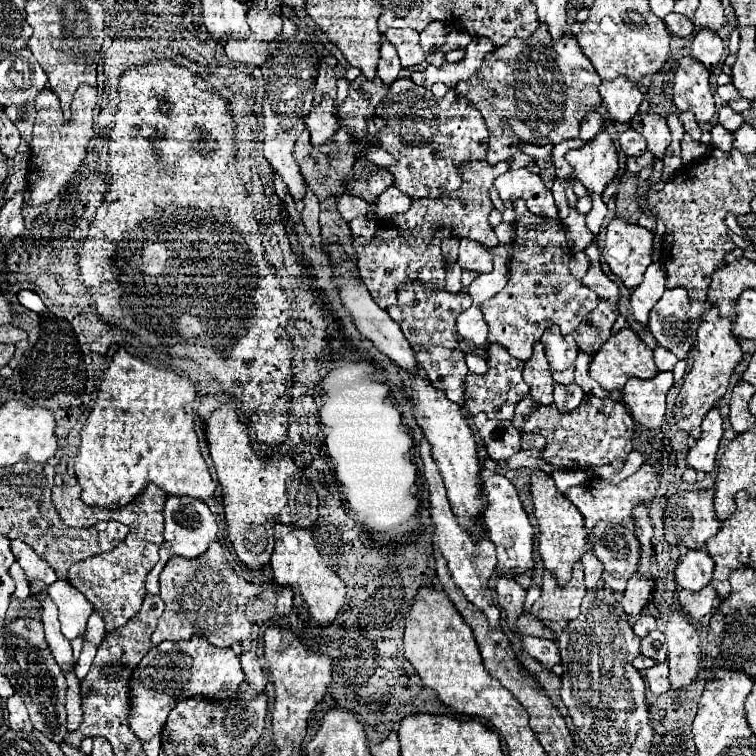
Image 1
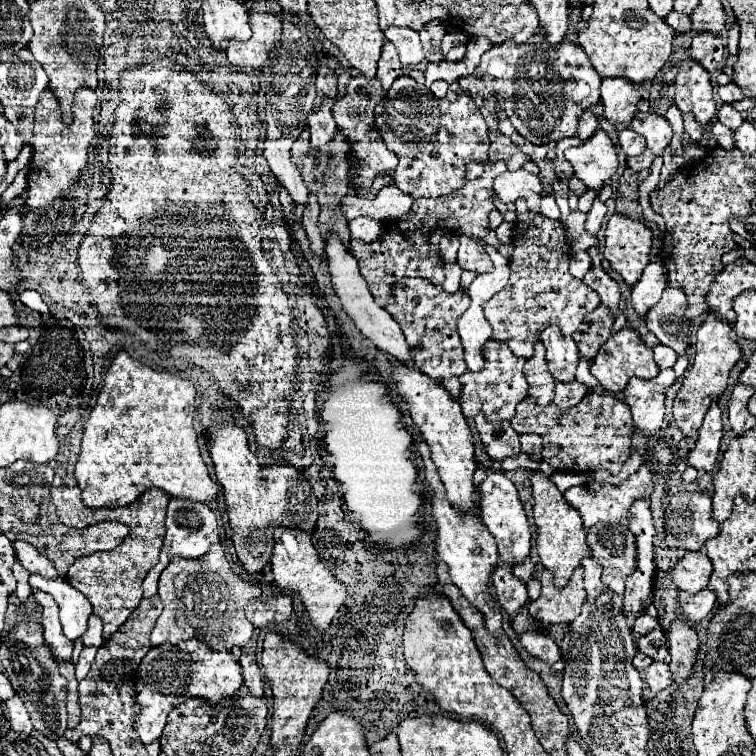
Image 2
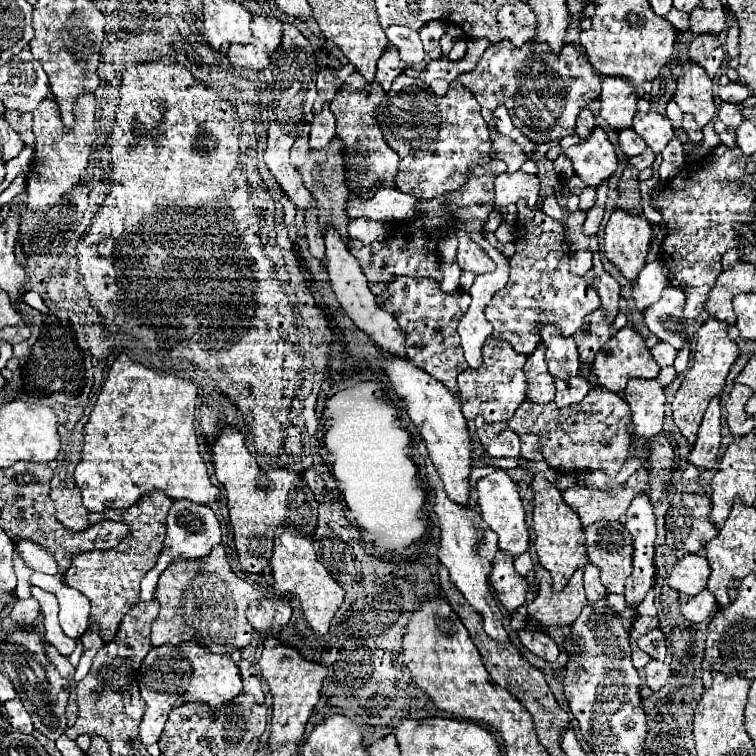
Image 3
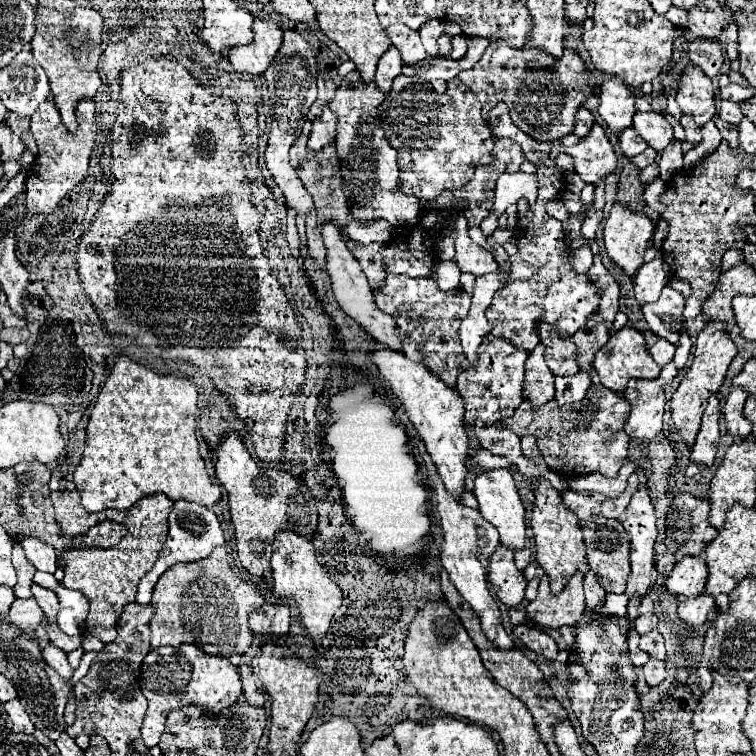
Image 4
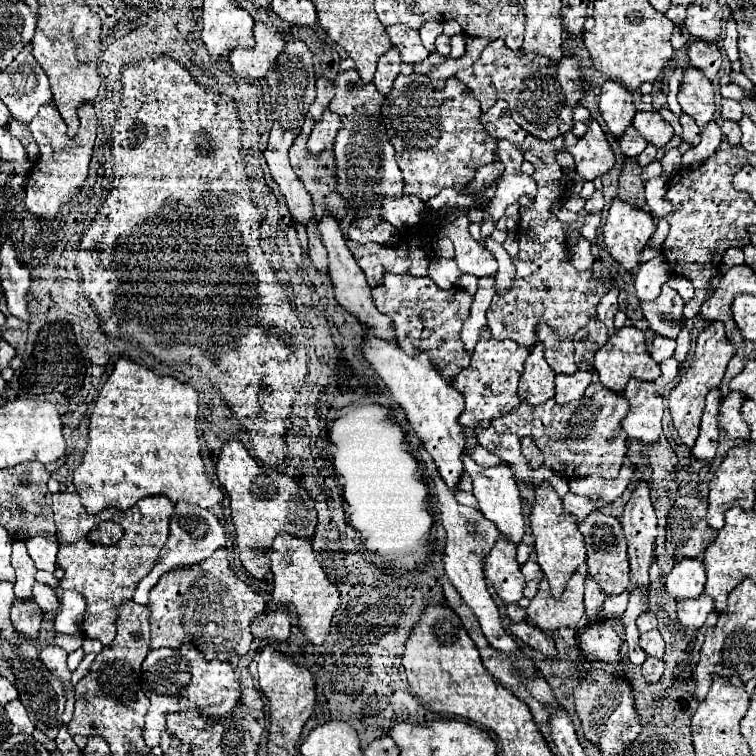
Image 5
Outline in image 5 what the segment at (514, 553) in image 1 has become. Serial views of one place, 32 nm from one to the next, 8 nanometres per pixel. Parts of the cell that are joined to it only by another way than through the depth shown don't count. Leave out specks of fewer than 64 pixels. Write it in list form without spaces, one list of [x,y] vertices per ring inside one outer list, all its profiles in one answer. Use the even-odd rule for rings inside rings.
[[[464,454],[462,456],[462,464],[464,464],[464,472],[472,478],[472,484],[474,484],[474,496],[480,504],[480,512],[496,524],[496,528],[510,536],[510,540],[514,544],[518,544],[524,536],[524,518],[522,518],[522,504],[520,504],[520,492],[518,492],[518,486],[516,486],[516,480],[514,480],[514,474],[508,466],[492,466],[492,468],[484,468],[480,466],[478,462],[472,460],[470,454]]]

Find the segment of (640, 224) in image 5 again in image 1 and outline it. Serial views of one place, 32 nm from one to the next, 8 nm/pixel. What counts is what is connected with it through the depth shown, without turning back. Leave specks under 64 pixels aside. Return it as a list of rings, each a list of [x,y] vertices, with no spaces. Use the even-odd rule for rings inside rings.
[[[622,218],[610,220],[606,228],[602,256],[628,288],[636,288],[642,282],[644,270],[652,262],[652,238],[650,230]]]

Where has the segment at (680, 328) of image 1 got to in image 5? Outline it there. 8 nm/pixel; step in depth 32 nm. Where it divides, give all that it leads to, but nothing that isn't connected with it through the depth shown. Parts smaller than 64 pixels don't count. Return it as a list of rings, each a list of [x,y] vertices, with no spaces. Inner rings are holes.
[[[668,284],[662,286],[662,292],[652,302],[642,302],[642,312],[646,320],[650,322],[650,328],[666,338],[676,338],[682,326],[682,308],[684,302],[676,290],[672,290]]]

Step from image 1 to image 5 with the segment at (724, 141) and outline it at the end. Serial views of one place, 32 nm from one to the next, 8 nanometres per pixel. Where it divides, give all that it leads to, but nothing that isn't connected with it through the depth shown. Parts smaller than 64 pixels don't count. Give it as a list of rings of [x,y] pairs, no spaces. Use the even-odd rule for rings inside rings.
[[[718,118],[716,124],[720,126],[722,134],[728,138],[730,144],[740,144],[740,124],[734,120],[726,120],[726,118]]]

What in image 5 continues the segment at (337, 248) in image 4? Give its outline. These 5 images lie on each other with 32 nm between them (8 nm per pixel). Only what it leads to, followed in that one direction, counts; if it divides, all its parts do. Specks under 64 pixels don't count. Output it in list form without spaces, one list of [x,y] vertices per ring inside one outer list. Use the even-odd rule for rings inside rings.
[[[324,214],[324,218],[318,222],[318,230],[322,234],[322,244],[326,246],[328,250],[328,272],[330,272],[330,278],[332,278],[332,284],[334,284],[334,294],[336,294],[336,300],[348,310],[352,312],[352,316],[356,316],[364,326],[372,328],[376,332],[376,336],[382,336],[386,340],[396,340],[396,334],[394,334],[394,328],[392,328],[392,322],[388,316],[380,314],[374,306],[374,300],[372,300],[372,294],[370,294],[370,286],[366,284],[366,276],[364,272],[360,270],[360,266],[356,264],[352,252],[348,250],[346,246],[346,240],[344,240],[344,234],[340,230],[340,222],[332,216],[332,214]]]

